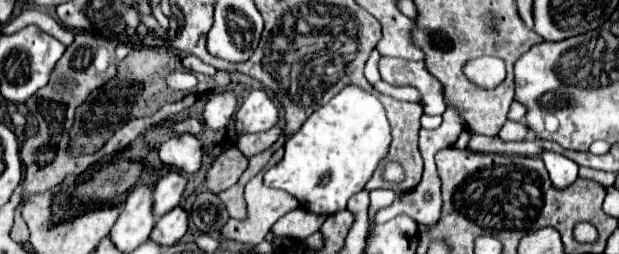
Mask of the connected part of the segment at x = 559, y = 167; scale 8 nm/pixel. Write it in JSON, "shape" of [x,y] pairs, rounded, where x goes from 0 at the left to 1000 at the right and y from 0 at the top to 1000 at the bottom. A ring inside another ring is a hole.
{"shape":[[[880,594],[874,610],[884,673],[887,673],[887,697],[893,713],[893,736],[900,744],[913,744],[919,736],[919,720],[929,720],[932,705],[932,673],[935,673],[935,650],[919,634],[916,618],[903,610],[903,602],[890,602],[890,594]]]}

